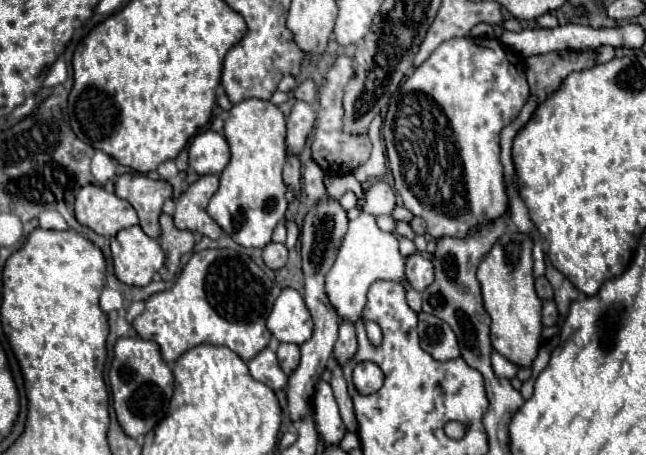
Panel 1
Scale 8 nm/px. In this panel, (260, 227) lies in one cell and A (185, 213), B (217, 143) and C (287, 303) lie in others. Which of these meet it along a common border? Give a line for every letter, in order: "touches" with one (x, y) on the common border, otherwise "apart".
A: touches (208, 204)
B: touches (229, 152)
C: apart

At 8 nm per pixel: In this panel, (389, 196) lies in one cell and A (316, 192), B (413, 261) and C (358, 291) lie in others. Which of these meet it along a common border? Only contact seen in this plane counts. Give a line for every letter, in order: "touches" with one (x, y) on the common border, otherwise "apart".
A: apart
B: apart
C: touches (369, 213)

